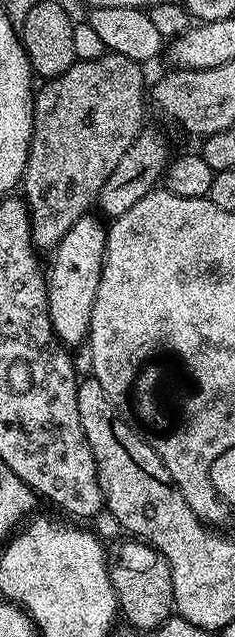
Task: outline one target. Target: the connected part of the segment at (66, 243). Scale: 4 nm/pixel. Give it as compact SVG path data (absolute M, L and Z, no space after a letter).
M97 214L82 215L53 248L54 260L48 263L46 296L54 338L70 349L77 343L85 344L90 334L92 305L96 301L96 289L100 289L100 273L106 259L107 230L107 224Z

